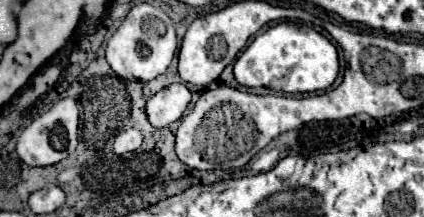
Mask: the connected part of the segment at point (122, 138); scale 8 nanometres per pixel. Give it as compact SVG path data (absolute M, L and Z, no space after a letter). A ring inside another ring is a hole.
M129 128L129 130L121 132L121 134L117 134L117 138L113 142L113 150L115 150L115 154L121 156L121 154L137 150L141 146L141 142L143 142L141 132L135 130L135 128Z

